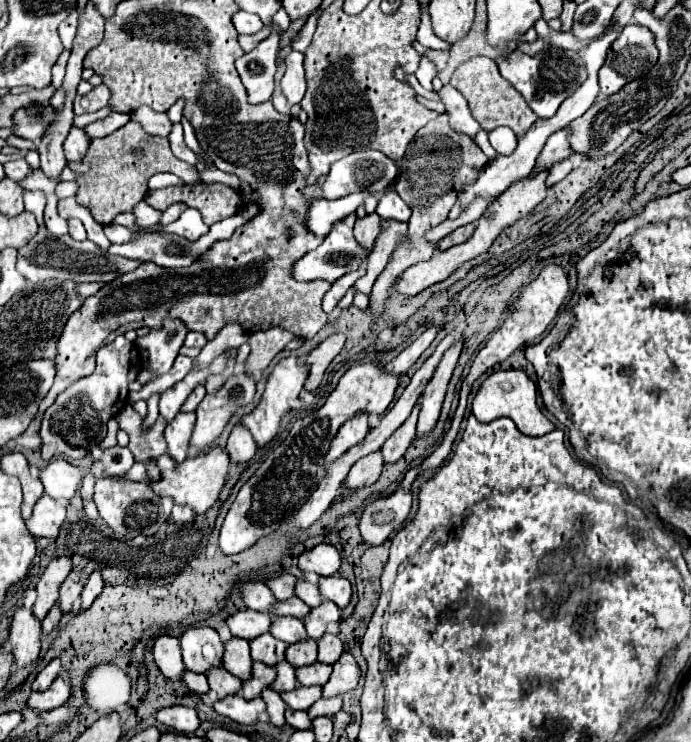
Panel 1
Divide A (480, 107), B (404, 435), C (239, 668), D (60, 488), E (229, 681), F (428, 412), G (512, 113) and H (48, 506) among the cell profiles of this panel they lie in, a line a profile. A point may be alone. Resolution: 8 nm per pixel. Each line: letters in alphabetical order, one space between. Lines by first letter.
A G
B
C
D
E
F
H

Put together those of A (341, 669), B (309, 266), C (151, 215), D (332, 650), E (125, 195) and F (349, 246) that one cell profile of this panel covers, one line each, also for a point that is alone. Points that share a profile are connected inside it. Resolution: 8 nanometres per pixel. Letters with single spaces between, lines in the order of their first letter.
A
B F
C
D
E

